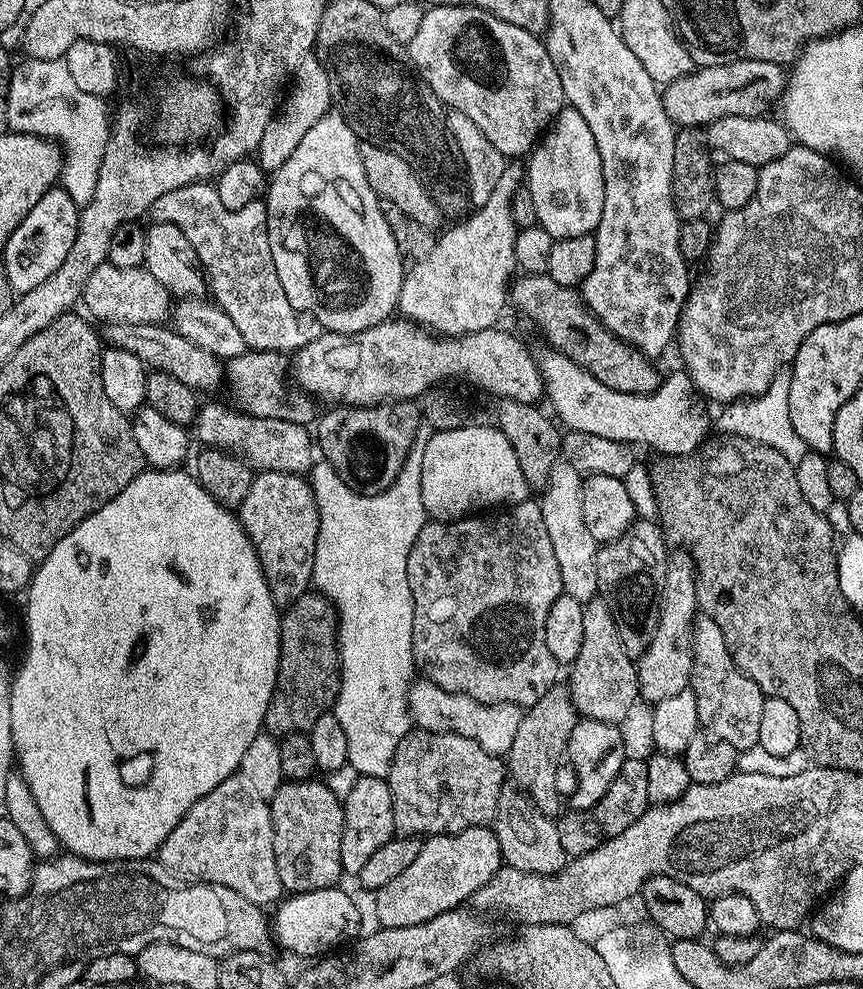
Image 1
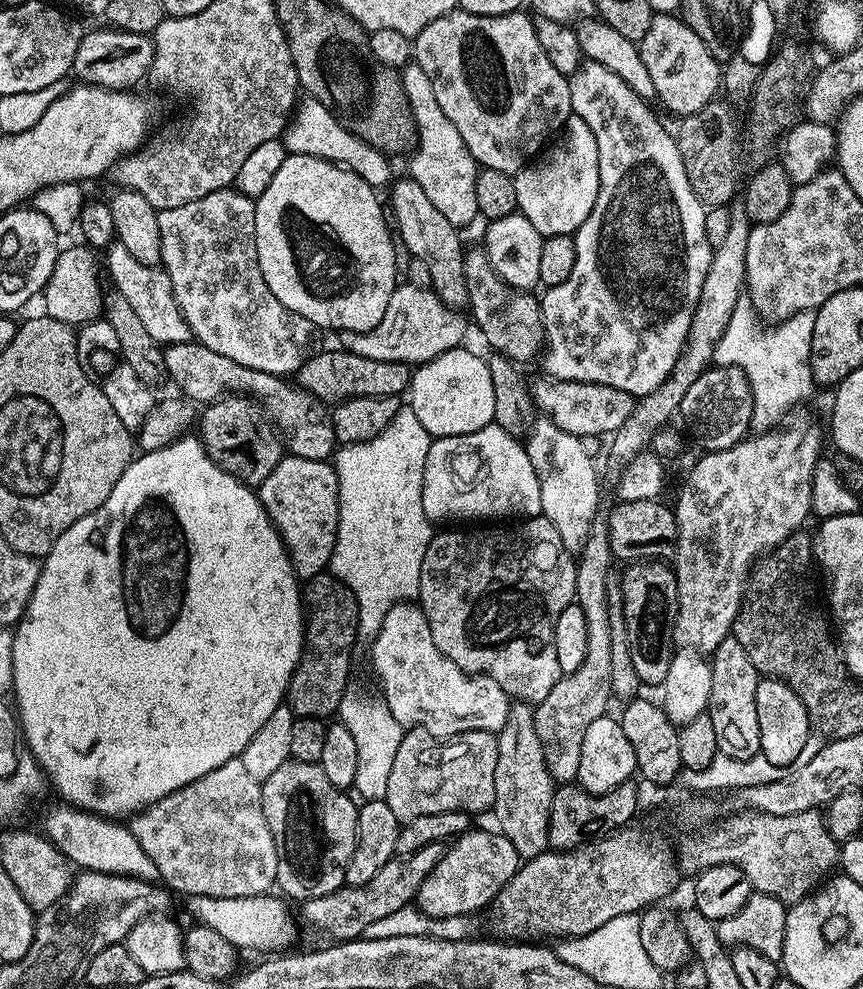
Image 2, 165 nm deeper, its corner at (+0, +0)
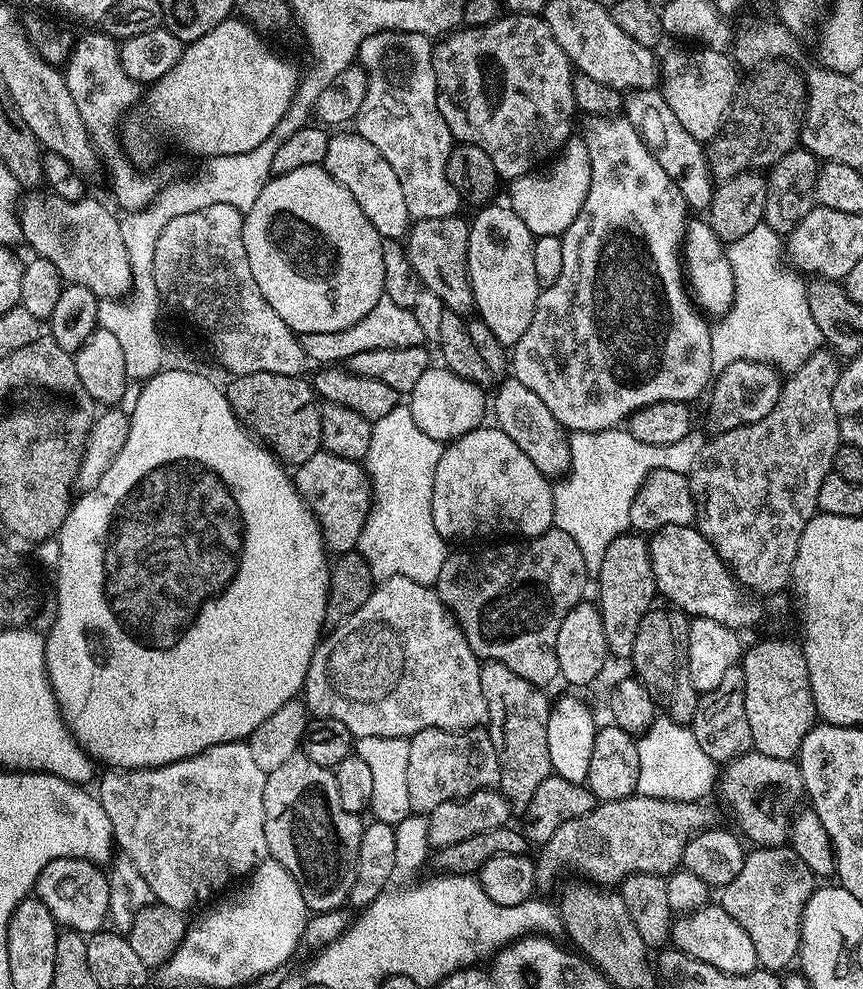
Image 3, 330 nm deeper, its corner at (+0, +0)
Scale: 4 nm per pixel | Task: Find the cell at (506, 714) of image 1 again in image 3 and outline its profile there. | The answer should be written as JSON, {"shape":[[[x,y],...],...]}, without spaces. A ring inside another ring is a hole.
{"shape":[[[395,576],[389,580],[383,580],[373,587],[370,598],[354,614],[343,617],[340,624],[333,630],[332,636],[325,635],[316,648],[314,658],[308,667],[308,677],[304,680],[302,699],[308,705],[308,711],[313,717],[323,718],[332,716],[346,730],[350,730],[353,737],[377,736],[378,738],[398,738],[399,736],[411,738],[414,733],[427,728],[442,728],[445,730],[467,730],[481,727],[488,719],[488,703],[482,698],[482,678],[480,677],[481,661],[472,653],[464,635],[460,633],[451,613],[440,601],[435,587],[419,584],[405,576]]]}

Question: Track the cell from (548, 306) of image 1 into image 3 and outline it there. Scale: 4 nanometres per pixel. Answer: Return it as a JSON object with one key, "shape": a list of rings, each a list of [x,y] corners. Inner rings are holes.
{"shape":[[[463,215],[446,218],[426,218],[411,225],[406,236],[408,257],[414,270],[420,275],[420,283],[425,288],[435,289],[436,276],[440,279],[442,299],[449,309],[461,314],[470,308],[470,283],[468,281],[468,230],[470,227]]]}

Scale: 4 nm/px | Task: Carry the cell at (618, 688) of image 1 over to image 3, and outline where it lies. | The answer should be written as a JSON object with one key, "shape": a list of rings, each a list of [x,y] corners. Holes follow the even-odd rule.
{"shape":[[[640,534],[616,536],[606,548],[598,569],[600,575],[600,600],[598,607],[602,614],[602,626],[606,630],[609,653],[624,662],[631,661],[634,642],[638,634],[638,622],[653,607],[658,593],[654,572],[650,566],[648,541]]]}

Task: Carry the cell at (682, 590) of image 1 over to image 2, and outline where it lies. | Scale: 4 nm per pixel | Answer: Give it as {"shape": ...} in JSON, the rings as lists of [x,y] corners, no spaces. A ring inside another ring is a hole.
{"shape":[[[793,410],[784,417],[782,426],[771,428],[769,432],[762,432],[753,435],[751,438],[739,440],[733,448],[728,448],[725,452],[704,452],[701,460],[688,472],[688,477],[684,480],[684,485],[680,488],[680,497],[674,503],[676,514],[676,542],[674,545],[674,571],[676,574],[676,585],[678,586],[678,618],[674,626],[674,641],[680,646],[691,646],[705,654],[710,654],[722,642],[722,638],[732,635],[732,627],[736,621],[736,615],[740,612],[740,604],[744,600],[746,591],[745,584],[750,574],[750,569],[765,554],[771,553],[780,547],[786,539],[801,531],[805,527],[808,516],[813,515],[812,503],[810,502],[810,482],[814,480],[814,466],[822,459],[820,452],[826,444],[826,432],[820,429],[820,424],[808,412],[804,410]]]}

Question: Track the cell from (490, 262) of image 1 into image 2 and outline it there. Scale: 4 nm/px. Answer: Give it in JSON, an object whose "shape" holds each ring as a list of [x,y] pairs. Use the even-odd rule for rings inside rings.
{"shape":[[[400,282],[397,283],[394,294],[390,294],[390,306],[386,306],[386,314],[382,314],[382,322],[378,322],[378,326],[374,326],[374,330],[369,332],[343,333],[342,340],[348,343],[345,344],[347,351],[362,354],[362,358],[419,366],[428,360],[438,358],[438,354],[446,354],[446,350],[459,347],[465,341],[463,338],[466,326],[468,327],[467,319],[454,318],[454,316],[456,316],[455,311],[447,308],[431,287],[419,288],[407,282]]]}

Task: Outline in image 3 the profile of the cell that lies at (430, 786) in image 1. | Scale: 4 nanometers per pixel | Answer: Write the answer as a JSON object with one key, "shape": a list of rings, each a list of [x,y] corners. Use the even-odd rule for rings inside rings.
{"shape":[[[483,727],[470,728],[459,734],[442,728],[427,728],[413,734],[408,740],[408,749],[410,750],[410,767],[406,770],[406,787],[410,789],[410,806],[416,814],[427,814],[434,810],[434,806],[442,806],[442,802],[460,800],[471,792],[478,792],[482,788],[489,787],[488,779],[491,776],[493,779],[498,768],[492,740]]]}

